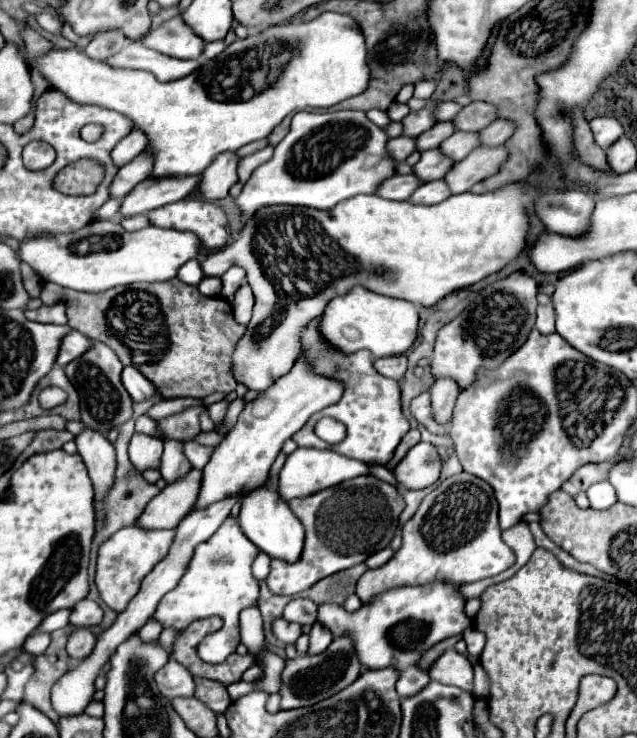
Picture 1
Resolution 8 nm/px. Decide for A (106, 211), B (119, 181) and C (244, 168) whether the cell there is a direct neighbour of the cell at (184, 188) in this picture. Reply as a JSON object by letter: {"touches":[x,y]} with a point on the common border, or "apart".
{"A":{"touches":[118,209]},"B":{"touches":[135,186]},"C":"apart"}

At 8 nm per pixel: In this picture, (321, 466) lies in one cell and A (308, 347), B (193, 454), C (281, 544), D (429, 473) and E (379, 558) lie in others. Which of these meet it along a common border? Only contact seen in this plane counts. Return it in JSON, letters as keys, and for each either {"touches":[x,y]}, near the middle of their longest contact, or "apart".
{"A":{"touches":[342,455]},"B":"apart","C":{"touches":[280,495]},"D":{"touches":[394,476]},"E":"apart"}

